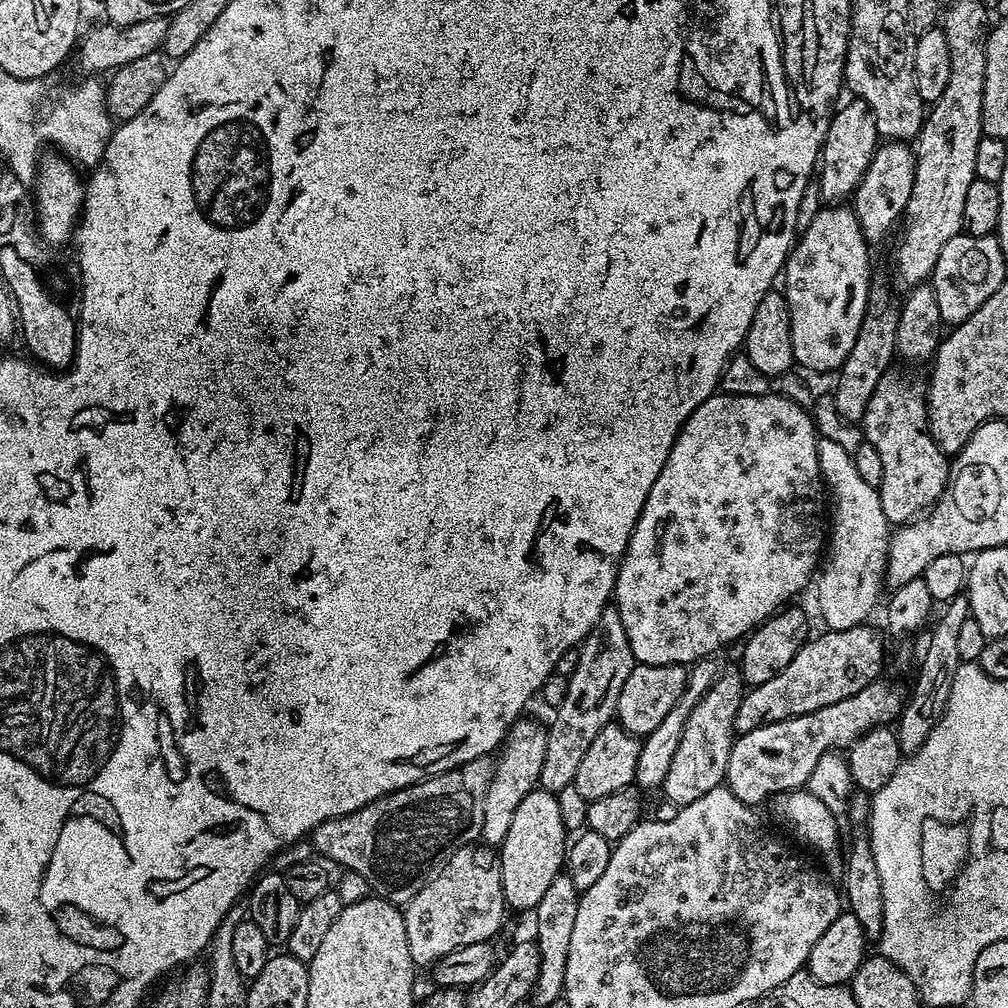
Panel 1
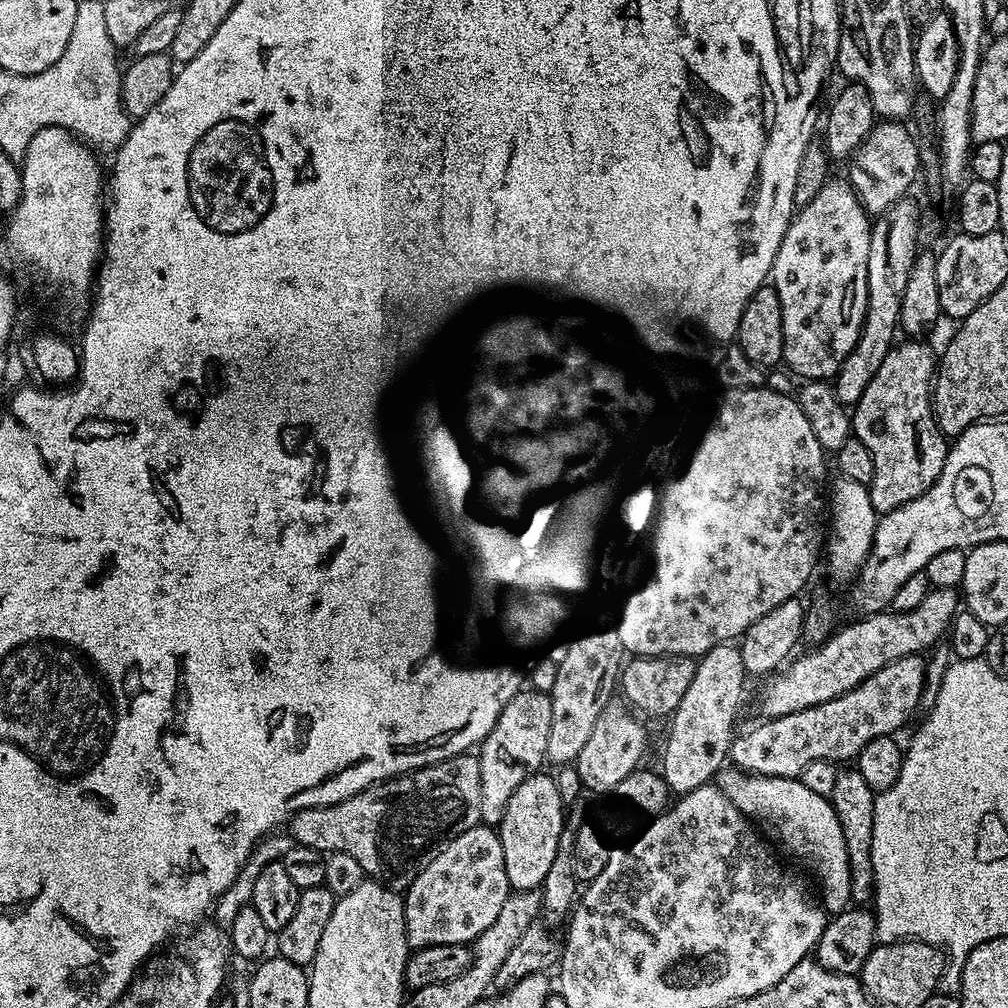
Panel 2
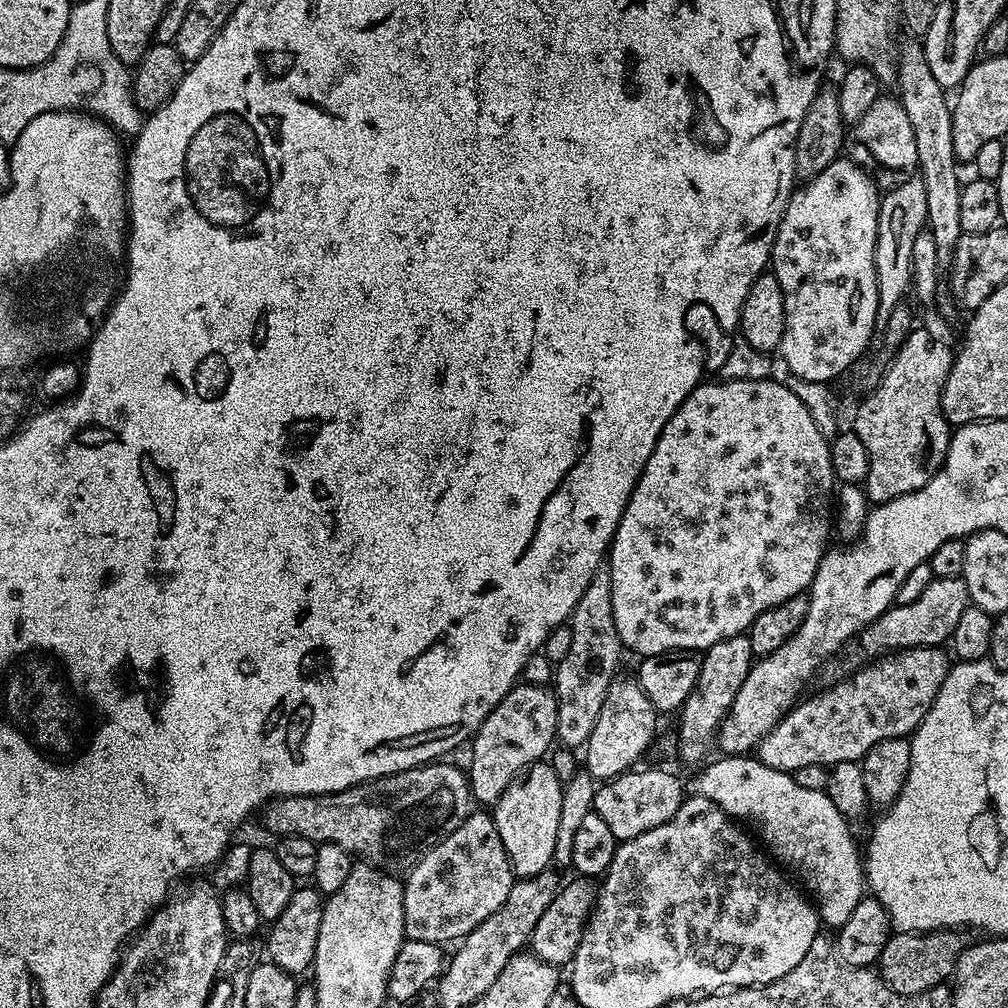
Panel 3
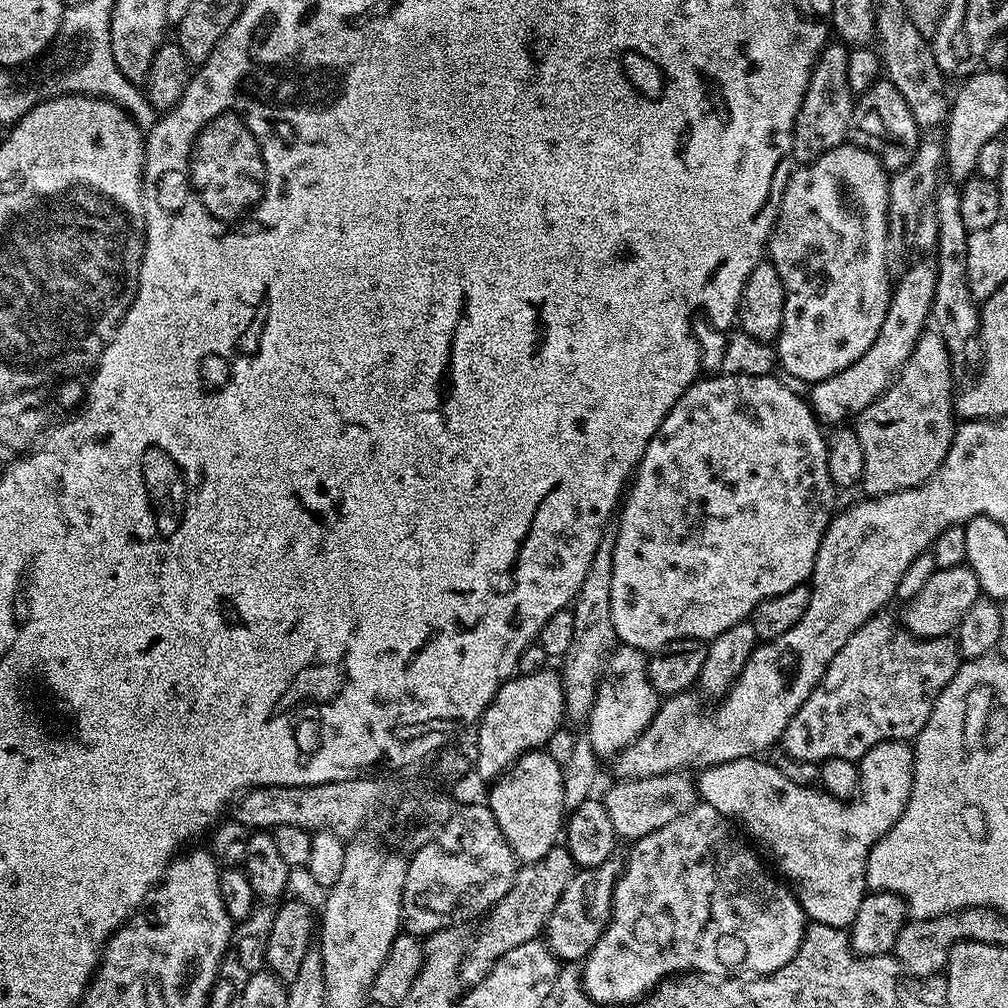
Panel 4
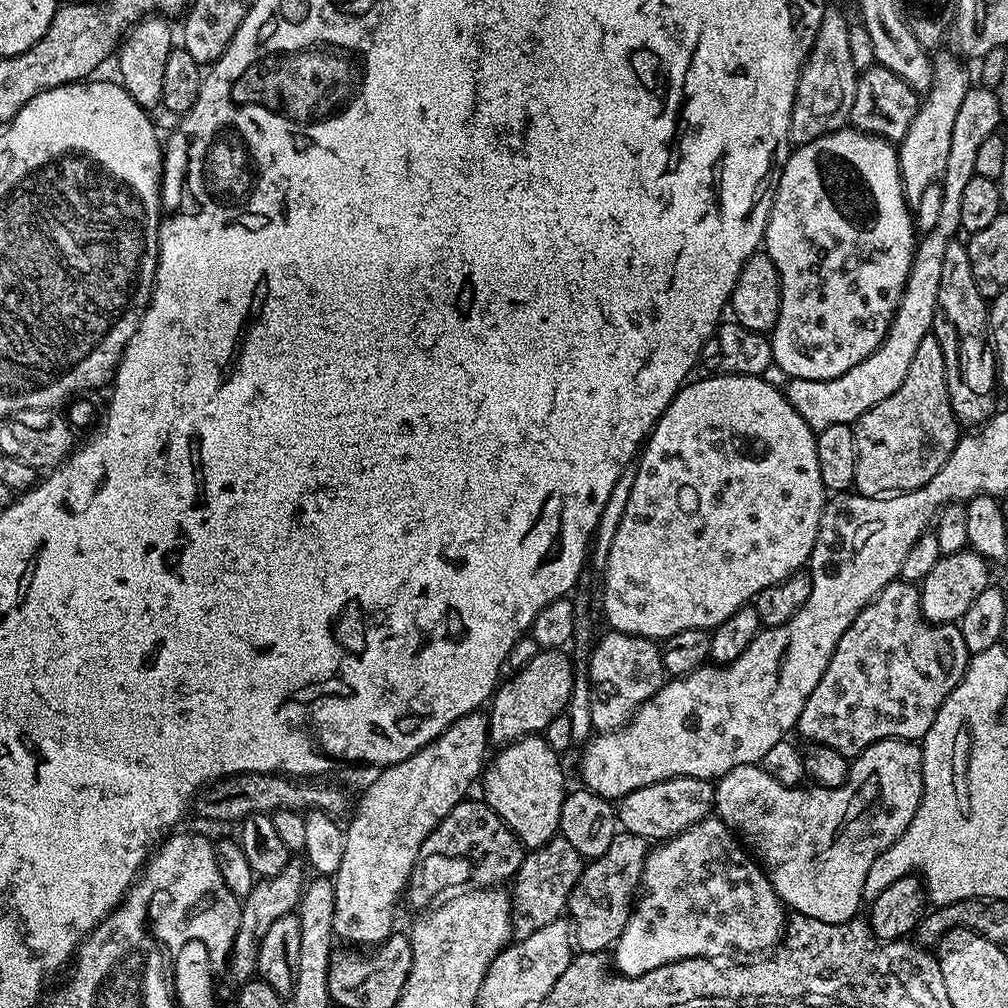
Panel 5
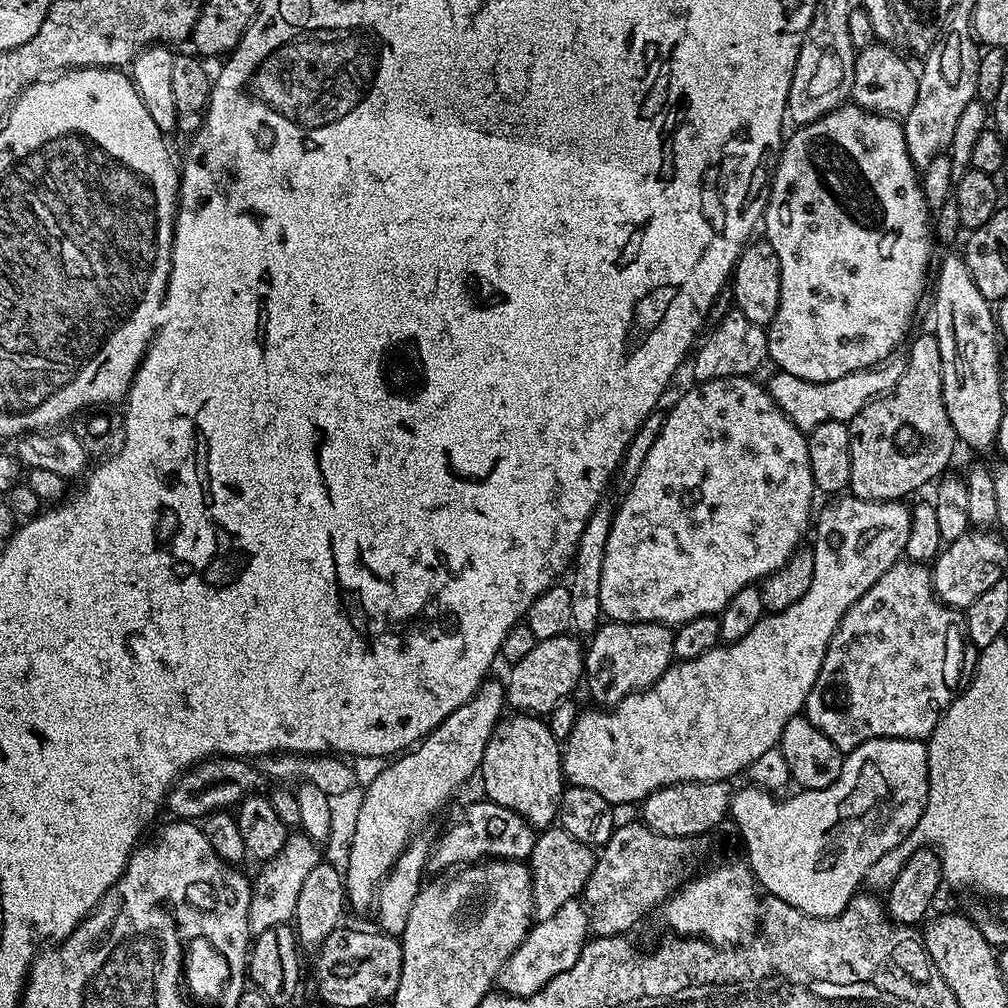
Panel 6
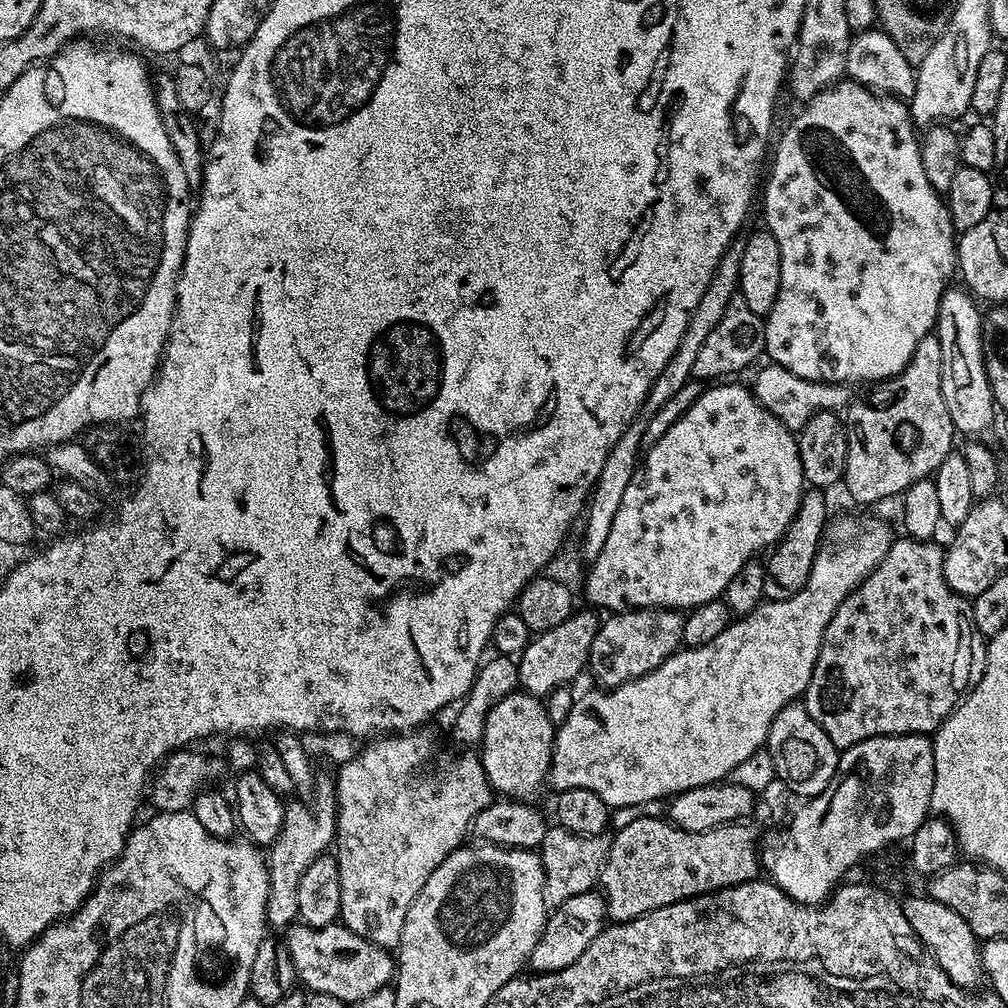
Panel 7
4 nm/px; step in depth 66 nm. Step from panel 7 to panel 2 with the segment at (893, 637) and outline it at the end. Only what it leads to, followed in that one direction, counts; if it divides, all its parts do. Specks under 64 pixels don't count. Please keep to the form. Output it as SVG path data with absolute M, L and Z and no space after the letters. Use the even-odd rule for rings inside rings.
M919 655L914 656L903 656L898 658L894 662L890 662L886 666L882 666L882 670L878 670L874 674L870 674L870 678L866 678L861 684L858 685L854 690L850 690L846 694L842 694L838 698L834 698L830 702L822 702L818 706L810 706L806 710L801 712L795 712L794 714L786 714L780 716L777 720L765 719L764 724L760 724L757 728L752 728L748 733L745 734L744 740L740 738L733 739L732 751L730 753L730 760L735 767L739 768L740 771L749 773L754 776L790 776L793 778L799 777L801 773L806 770L806 766L815 760L830 760L833 762L848 762L851 758L859 757L862 749L866 747L870 742L874 742L874 738L882 738L883 736L892 736L896 734L896 731L911 718L916 712L916 707L921 707L922 697L924 694L924 669L926 667L925 661L921 659Z

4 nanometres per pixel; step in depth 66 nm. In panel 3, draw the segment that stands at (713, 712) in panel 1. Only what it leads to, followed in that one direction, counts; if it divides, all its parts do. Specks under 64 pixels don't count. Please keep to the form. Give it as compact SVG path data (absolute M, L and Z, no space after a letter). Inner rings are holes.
M747 635L726 638L703 653L702 670L698 674L698 682L694 682L694 690L686 698L680 716L680 756L688 764L700 766L709 759L708 751L714 748L718 740L720 724L732 708L738 690L742 690L742 682L746 682L746 674L752 668L754 657Z

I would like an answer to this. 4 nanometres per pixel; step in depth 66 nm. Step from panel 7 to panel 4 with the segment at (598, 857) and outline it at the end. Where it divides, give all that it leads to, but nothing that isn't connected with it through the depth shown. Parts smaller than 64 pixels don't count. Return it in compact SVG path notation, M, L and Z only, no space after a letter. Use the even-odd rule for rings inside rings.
M564 846L552 848L550 854L538 858L538 862L517 867L514 886L510 886L510 890L506 890L503 898L487 913L488 921L480 937L472 945L467 945L464 959L460 962L461 985L471 986L482 982L486 974L490 974L494 962L498 962L506 950L514 950L514 946L522 946L522 942L537 939L547 929L550 914L554 906L558 906L558 898L562 898L562 890L566 890L576 871L576 863Z

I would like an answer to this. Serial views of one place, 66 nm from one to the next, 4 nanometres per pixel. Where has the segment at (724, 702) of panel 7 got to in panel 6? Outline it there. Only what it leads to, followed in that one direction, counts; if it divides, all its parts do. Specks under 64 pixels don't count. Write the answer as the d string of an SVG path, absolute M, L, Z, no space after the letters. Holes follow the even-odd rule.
M840 494L833 500L836 501L833 504L826 505L821 512L819 509L818 515L815 517L814 536L816 532L816 544L811 545L814 554L814 582L810 582L810 590L806 590L806 594L802 594L802 598L798 598L798 602L794 602L794 606L786 606L786 610L781 612L765 614L756 623L754 630L750 630L750 634L746 634L742 638L725 643L723 646L711 648L706 654L702 654L693 660L681 660L673 663L672 667L664 671L662 678L658 678L649 688L641 688L639 692L630 693L611 710L592 710L596 712L584 710L579 713L574 722L573 732L569 734L562 748L564 779L571 787L594 790L594 794L602 794L602 798L606 798L606 802L613 806L636 804L643 802L651 792L656 792L659 788L665 788L671 784L685 784L691 780L698 782L706 782L707 780L731 781L731 776L736 776L739 772L741 775L751 766L754 758L766 754L766 750L779 745L780 735L786 726L786 722L790 722L790 718L804 712L804 704L808 701L810 690L818 678L818 670L822 670L822 658L826 654L830 638L836 627L842 622L846 610L850 610L850 606L854 606L854 602L858 602L858 598L862 598L862 594L866 594L866 590L870 590L870 586L874 586L874 582L878 582L878 578L882 578L882 574L886 574L886 570L890 570L890 566L894 566L896 561L904 556L906 538L910 534L912 513L907 503L900 500L863 500L851 494Z

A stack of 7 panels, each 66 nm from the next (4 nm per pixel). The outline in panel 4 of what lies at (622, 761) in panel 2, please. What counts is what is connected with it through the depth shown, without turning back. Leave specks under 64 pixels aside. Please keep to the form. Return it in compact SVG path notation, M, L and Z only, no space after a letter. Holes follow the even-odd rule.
M617 647L612 655L608 657L606 678L601 679L594 698L594 706L590 710L586 721L586 727L588 727L586 735L590 740L590 745L596 751L596 755L600 758L605 758L605 756L615 758L623 748L634 743L646 730L646 726L650 726L650 722L656 711L660 709L661 703L662 697L659 692L654 690L654 686L648 677L648 656L636 648Z

